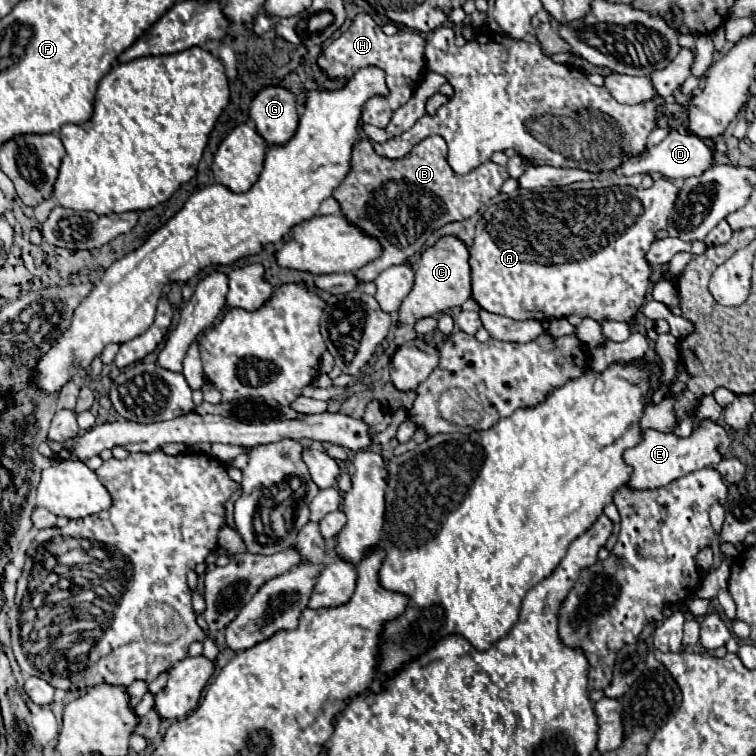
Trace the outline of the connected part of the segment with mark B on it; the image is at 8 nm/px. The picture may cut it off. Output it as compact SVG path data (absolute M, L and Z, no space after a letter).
M440 136L424 138L420 144L416 144L416 148L412 148L412 152L408 152L408 156L404 156L400 160L390 160L390 158L376 156L376 152L372 148L372 142L370 140L360 140L354 146L354 152L352 152L352 170L342 180L342 184L334 190L334 198L342 204L344 218L350 224L360 226L366 234L378 238L384 252L382 252L380 258L376 258L374 262L360 268L356 272L356 276L362 282L370 282L382 270L386 270L390 264L408 262L408 258L412 254L422 250L422 246L426 244L426 240L430 238L430 234L434 230L442 228L448 222L456 222L456 220L464 220L464 218L474 216L490 198L494 198L500 192L504 180L508 180L508 178L510 178L510 174L508 174L506 166L498 166L490 160L480 164L478 168L474 168L472 172L468 172L464 176L452 172L452 168L448 166L448 148L446 148L446 142Z

